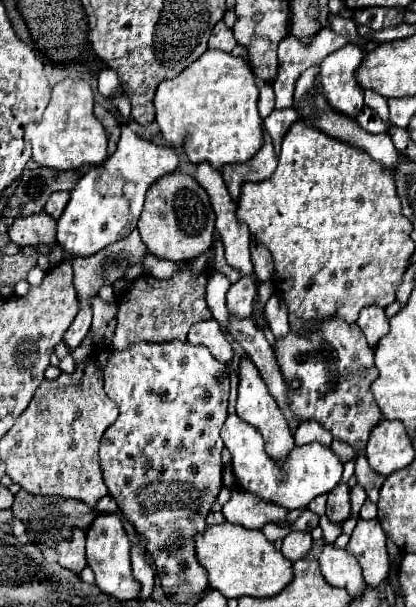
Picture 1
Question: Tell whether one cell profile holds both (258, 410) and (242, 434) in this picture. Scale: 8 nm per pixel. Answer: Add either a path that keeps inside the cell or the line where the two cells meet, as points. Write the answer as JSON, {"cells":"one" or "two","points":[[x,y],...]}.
{"cells":"two","points":[[236,414],[237,417],[240,417],[245,423],[253,425],[261,433],[265,440],[265,449],[270,456],[278,459],[285,458],[296,446]]}

